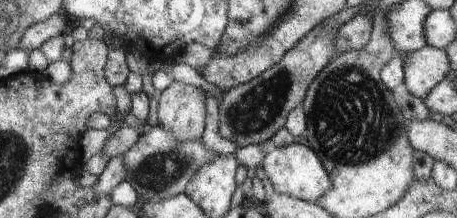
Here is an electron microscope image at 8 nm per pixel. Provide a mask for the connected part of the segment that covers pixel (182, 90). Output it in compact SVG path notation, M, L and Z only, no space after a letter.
M173 81L157 95L154 122L171 131L178 143L199 142L206 128L206 94L201 87Z

